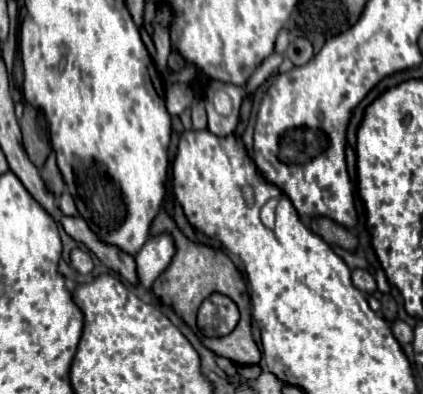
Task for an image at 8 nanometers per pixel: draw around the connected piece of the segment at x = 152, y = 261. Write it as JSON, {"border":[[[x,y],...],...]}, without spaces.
{"border":[[[168,234],[152,236],[142,246],[142,250],[136,254],[136,266],[144,290],[150,290],[152,282],[158,278],[158,274],[164,272],[164,268],[170,264],[174,254],[176,254],[176,246],[172,244],[172,236]]]}

